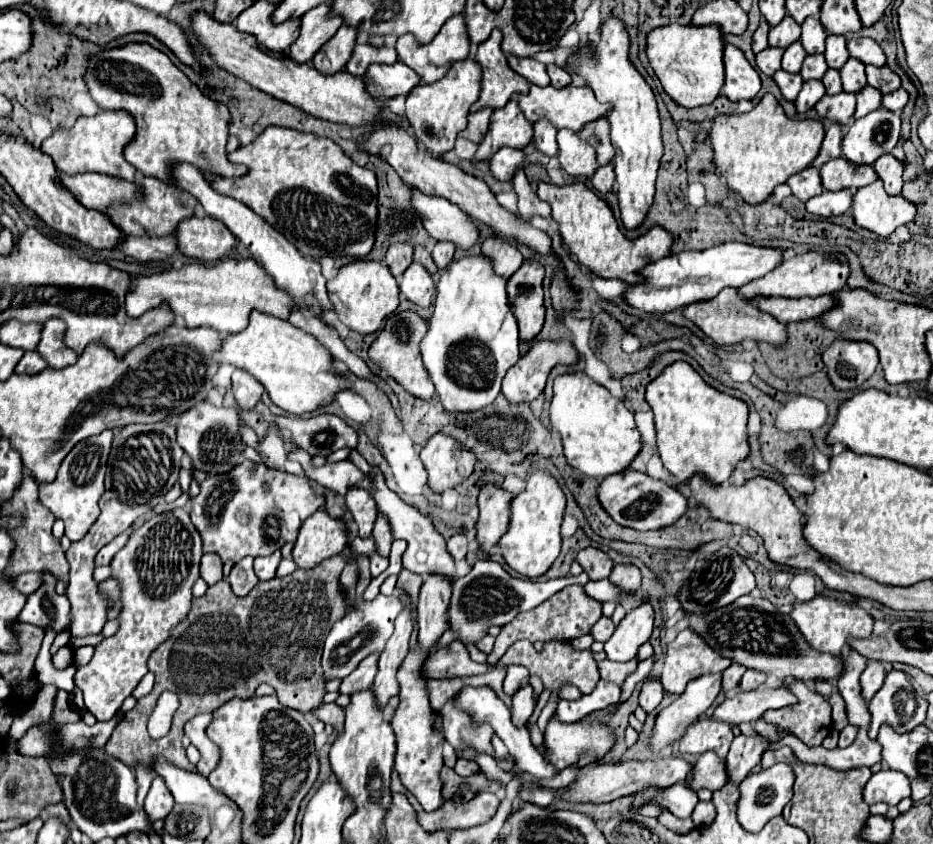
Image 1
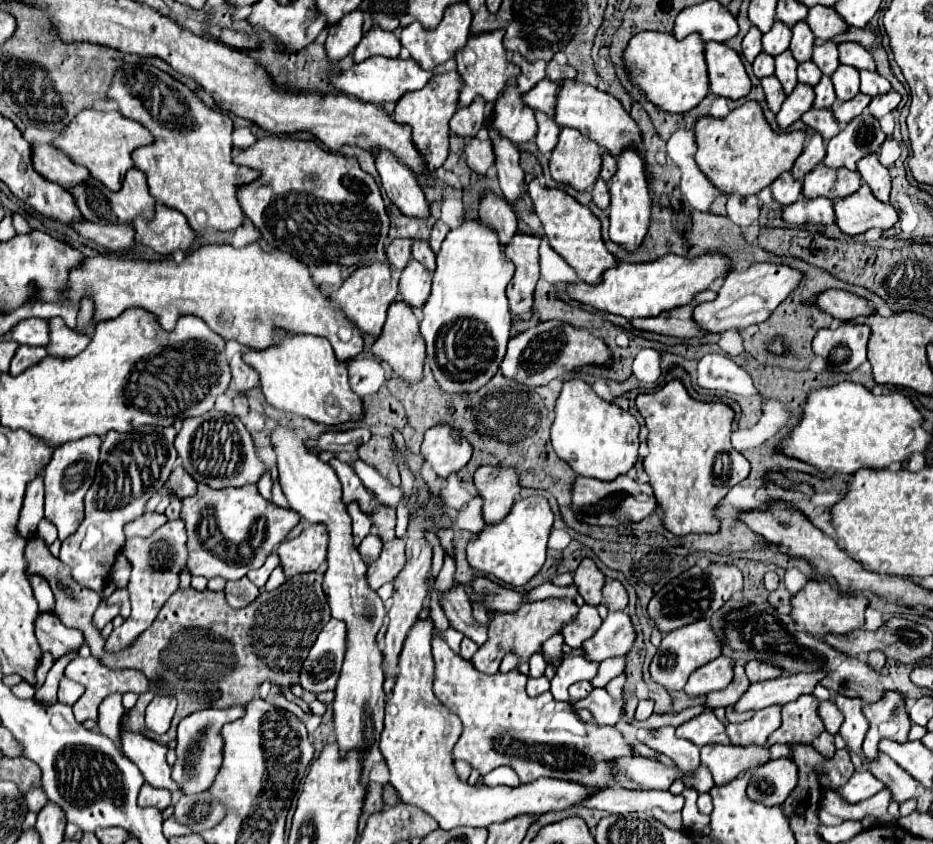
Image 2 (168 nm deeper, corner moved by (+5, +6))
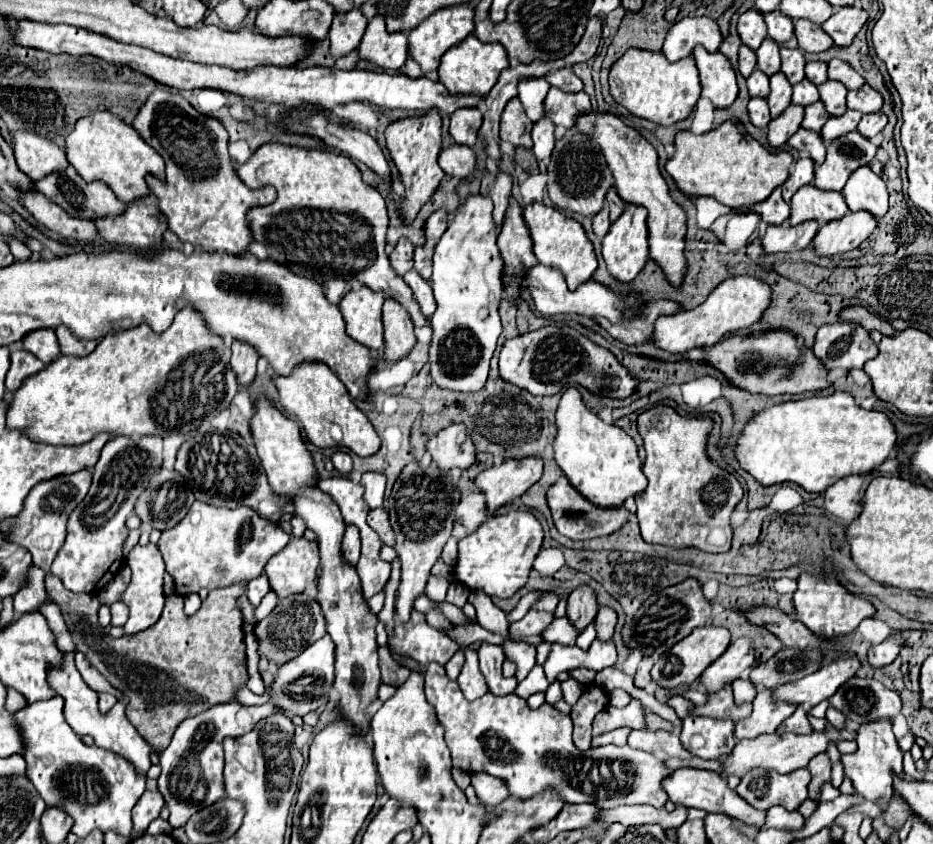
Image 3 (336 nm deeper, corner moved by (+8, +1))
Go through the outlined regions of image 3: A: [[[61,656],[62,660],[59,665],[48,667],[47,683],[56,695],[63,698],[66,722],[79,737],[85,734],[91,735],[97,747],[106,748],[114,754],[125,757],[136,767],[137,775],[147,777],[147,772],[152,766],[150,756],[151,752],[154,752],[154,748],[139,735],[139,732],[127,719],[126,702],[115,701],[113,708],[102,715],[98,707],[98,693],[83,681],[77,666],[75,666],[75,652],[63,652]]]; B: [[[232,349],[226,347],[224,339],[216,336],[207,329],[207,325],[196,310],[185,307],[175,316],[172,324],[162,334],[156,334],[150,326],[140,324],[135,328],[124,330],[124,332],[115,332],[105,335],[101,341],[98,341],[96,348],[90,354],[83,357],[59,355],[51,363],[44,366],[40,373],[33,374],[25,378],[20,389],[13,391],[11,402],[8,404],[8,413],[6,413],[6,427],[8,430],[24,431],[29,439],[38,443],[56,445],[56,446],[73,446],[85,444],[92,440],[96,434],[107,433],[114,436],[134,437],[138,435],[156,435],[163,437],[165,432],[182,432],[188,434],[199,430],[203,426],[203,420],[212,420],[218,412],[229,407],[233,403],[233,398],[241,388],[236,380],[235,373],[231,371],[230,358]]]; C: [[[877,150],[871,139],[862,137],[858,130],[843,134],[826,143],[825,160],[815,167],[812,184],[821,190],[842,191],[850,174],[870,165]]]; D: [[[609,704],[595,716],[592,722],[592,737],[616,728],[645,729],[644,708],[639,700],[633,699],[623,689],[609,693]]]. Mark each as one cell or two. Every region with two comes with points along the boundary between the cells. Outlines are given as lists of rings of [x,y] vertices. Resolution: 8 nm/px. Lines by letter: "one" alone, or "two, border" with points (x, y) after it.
A: one
B: one
C: one
D: two, border (632, 698), (627, 705), (622, 707), (609, 704)

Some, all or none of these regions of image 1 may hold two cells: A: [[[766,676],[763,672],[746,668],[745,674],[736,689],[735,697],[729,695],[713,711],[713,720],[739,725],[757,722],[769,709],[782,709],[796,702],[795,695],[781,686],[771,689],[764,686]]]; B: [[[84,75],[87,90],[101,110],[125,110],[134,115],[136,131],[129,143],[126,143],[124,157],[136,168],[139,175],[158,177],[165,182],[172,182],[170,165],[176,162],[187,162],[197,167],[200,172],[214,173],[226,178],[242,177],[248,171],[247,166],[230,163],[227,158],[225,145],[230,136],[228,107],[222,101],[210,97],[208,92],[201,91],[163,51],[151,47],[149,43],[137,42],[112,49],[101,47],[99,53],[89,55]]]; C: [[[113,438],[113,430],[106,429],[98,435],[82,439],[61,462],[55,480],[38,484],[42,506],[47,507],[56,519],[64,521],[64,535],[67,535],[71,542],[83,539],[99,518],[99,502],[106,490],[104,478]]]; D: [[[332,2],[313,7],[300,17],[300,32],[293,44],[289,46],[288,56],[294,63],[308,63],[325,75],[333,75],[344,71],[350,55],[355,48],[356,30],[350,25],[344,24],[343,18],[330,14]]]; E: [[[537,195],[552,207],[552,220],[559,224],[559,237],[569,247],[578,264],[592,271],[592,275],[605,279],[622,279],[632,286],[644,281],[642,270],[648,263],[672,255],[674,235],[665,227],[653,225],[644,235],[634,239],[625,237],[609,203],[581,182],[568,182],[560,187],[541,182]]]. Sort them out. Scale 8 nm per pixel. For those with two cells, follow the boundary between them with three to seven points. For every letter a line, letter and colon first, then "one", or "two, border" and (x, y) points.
A: two, border (763, 686), (760, 685), (747, 691), (736, 691)
B: one
C: one
D: two, border (344, 24), (314, 53), (310, 61)
E: one

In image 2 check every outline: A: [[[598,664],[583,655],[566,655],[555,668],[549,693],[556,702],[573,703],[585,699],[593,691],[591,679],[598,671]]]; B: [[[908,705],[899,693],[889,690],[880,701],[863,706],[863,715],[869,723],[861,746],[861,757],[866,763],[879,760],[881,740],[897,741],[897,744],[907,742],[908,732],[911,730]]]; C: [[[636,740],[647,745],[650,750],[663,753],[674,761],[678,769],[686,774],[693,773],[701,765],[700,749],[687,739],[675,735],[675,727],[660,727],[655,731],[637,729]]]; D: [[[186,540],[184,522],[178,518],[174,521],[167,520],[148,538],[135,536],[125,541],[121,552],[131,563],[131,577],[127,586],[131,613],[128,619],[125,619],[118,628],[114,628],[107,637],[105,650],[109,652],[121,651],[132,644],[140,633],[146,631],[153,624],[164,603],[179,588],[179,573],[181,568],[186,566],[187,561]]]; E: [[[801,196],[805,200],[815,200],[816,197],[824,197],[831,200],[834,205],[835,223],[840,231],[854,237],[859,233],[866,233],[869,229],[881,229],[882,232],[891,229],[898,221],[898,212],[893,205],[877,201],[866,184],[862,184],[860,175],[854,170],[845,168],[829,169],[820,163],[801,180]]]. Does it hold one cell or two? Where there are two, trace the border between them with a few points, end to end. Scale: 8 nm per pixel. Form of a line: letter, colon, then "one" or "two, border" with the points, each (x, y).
A: two, border (590, 681), (587, 679), (577, 680), (568, 689), (571, 702)
B: one
C: one
D: one
E: two, border (863, 184), (854, 193), (841, 199), (836, 199), (833, 202)

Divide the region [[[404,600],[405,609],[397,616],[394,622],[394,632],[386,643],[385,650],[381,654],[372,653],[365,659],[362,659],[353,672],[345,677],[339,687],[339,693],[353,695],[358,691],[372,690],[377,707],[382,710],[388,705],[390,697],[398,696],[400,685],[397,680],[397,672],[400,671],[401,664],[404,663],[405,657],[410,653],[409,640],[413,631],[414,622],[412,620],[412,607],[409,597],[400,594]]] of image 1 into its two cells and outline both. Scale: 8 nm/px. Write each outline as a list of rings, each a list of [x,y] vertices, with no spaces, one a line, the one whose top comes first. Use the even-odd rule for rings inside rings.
[[[400,594],[400,597],[404,600],[405,609],[395,619],[393,635],[386,643],[383,653],[380,654],[378,671],[372,686],[375,703],[382,710],[388,705],[390,697],[399,694],[397,672],[400,671],[401,664],[410,653],[409,640],[414,627],[412,607],[407,595]]]
[[[377,652],[362,659],[356,669],[343,679],[339,693],[353,695],[358,691],[372,690],[379,659],[380,654]]]

